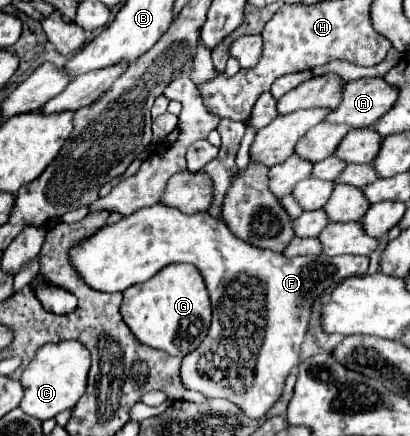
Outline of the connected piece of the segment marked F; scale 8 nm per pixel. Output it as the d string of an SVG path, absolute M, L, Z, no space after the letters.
M155 204L155 206L147 206L147 208L141 208L137 210L135 214L131 214L129 218L121 218L119 222L115 224L105 224L101 230L97 230L97 234L91 234L89 238L83 238L79 242L73 244L73 248L69 250L69 262L73 266L73 270L77 270L77 274L85 280L85 284L89 284L93 290L99 290L99 292L123 292L127 290L129 286L133 284L141 284L145 280L149 280L151 276L157 274L157 270L161 270L163 266L167 264L173 264L173 262L187 262L187 264L193 264L203 280L205 280L205 286L209 290L209 298L211 298L211 308L213 308L213 322L211 322L211 328L205 336L205 340L201 342L201 346L197 350L193 350L191 354L187 354L183 358L183 364L181 364L181 378L183 378L183 384L189 388L189 390L197 390L201 392L203 396L207 398L227 398L231 400L233 404L237 404L249 418L261 418L269 406L273 406L277 402L277 398L281 396L281 390L283 390L283 382L289 374L289 370L293 366L299 366L299 348L301 348L301 342L305 338L305 332L307 332L307 320L309 320L309 314L311 314L311 302L321 296L327 288L333 288L335 284L339 284L341 280L349 278L349 276L359 276L359 274L365 274L367 268L369 268L369 256L325 256L325 254L319 254L319 256L297 256L297 258L285 258L283 254L277 254L277 252L271 252L271 250L259 250L259 248L253 248L249 246L247 242L235 238L229 228L225 226L225 222L219 218L211 218L207 212L197 212L197 214L181 214L179 210L175 208L169 208L169 206L163 206L163 204Z

